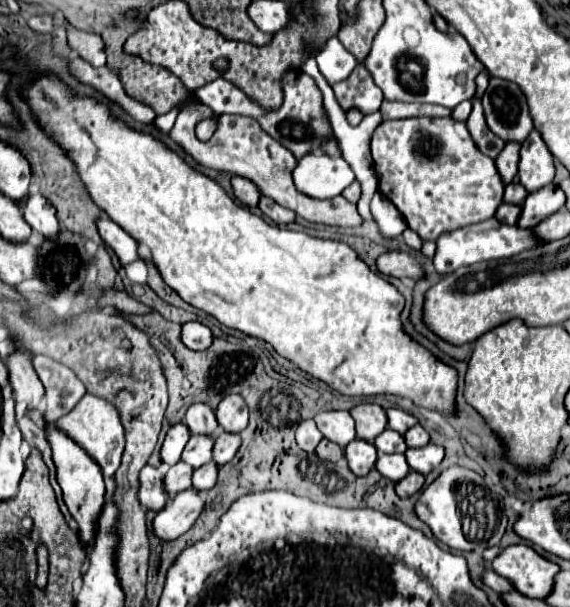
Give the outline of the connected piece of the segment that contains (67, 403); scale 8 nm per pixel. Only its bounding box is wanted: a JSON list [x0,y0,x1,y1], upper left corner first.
[32,356,86,426]

